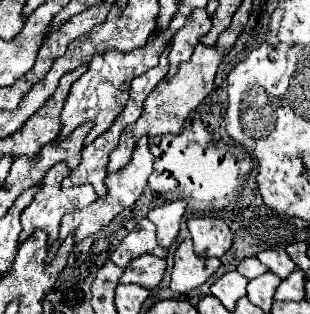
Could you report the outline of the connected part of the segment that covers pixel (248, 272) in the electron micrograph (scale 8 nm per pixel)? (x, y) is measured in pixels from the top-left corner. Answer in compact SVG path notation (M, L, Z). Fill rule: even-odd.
M245 258L239 266L237 266L237 272L239 274L243 274L245 278L249 278L249 280L253 280L253 278L257 278L257 276L261 276L261 274L265 274L269 268L265 266L265 264L261 264L257 258Z

